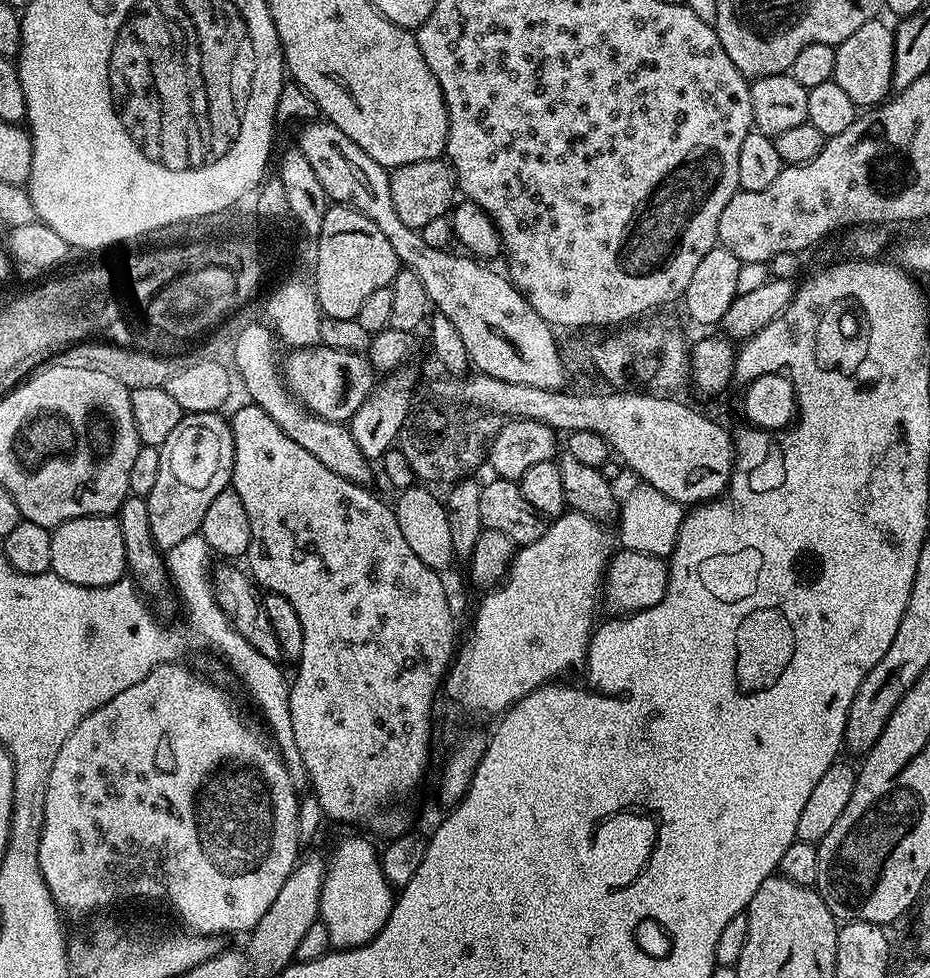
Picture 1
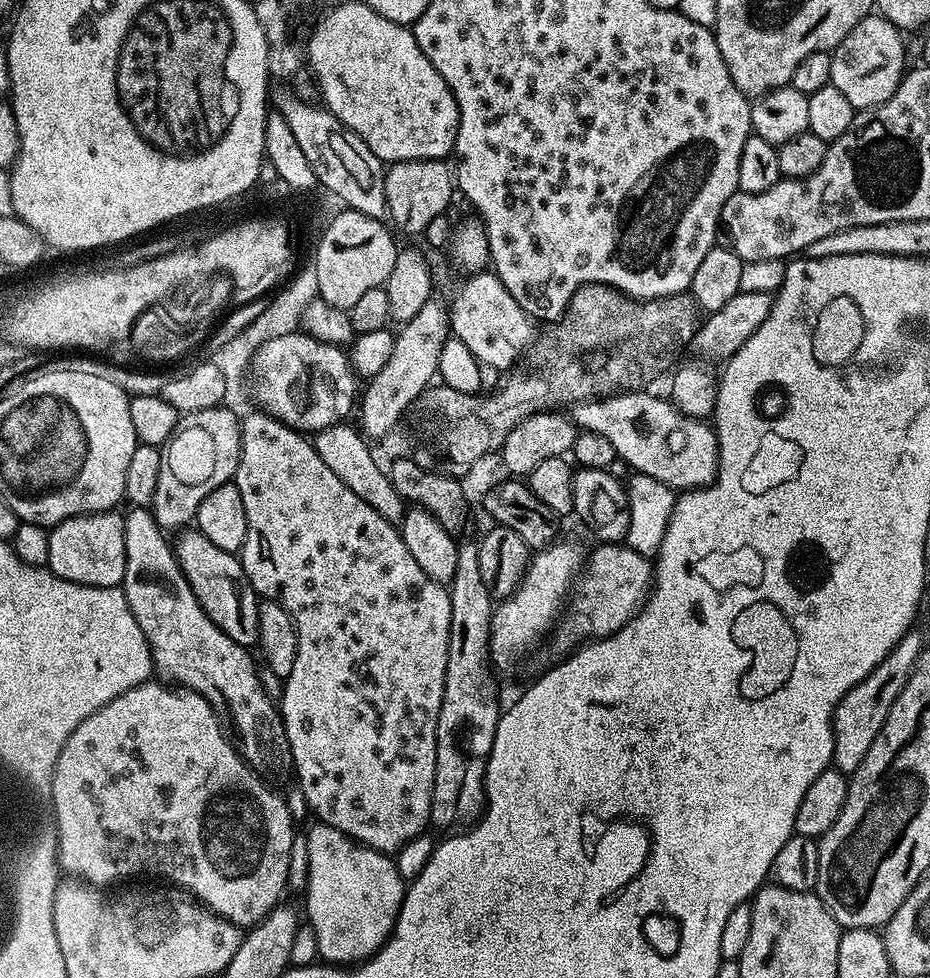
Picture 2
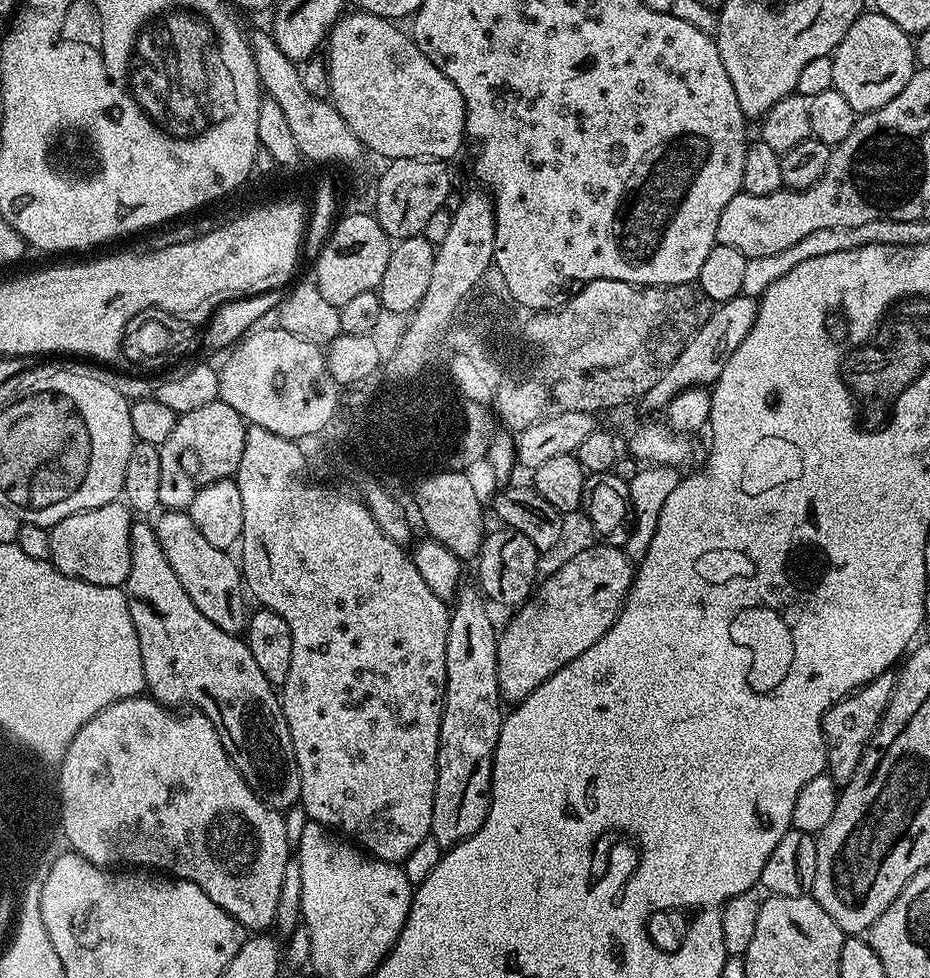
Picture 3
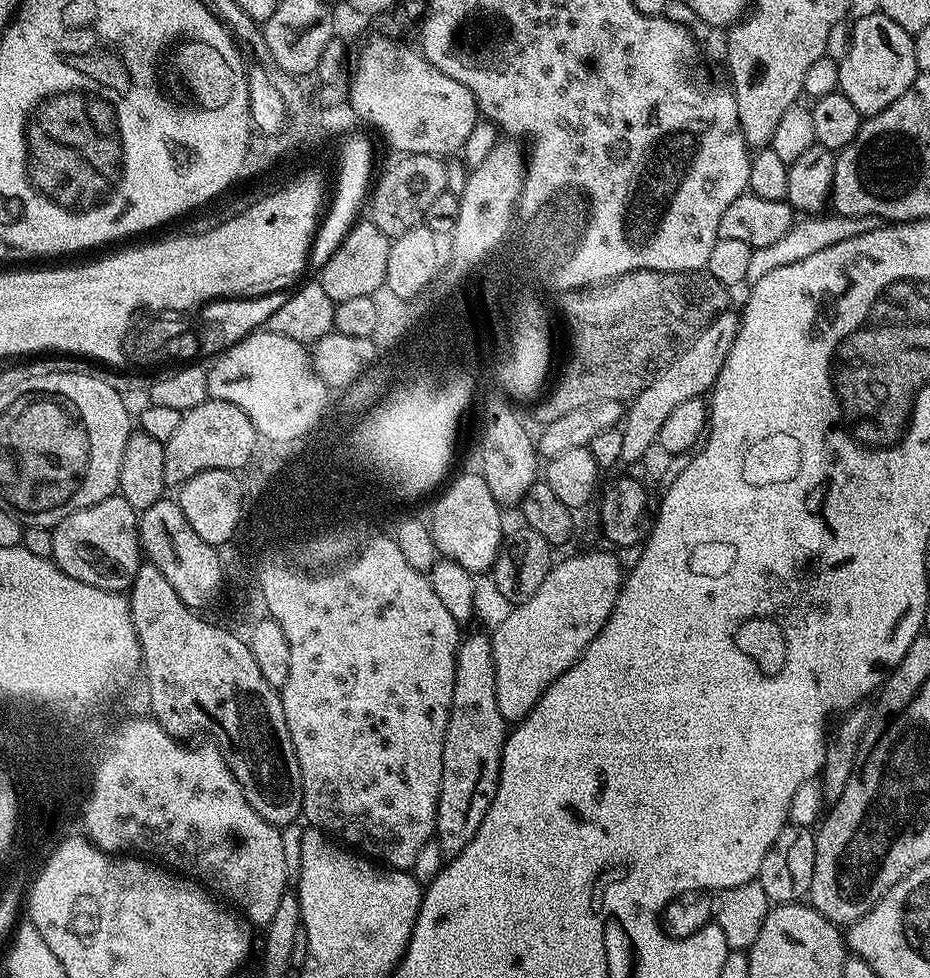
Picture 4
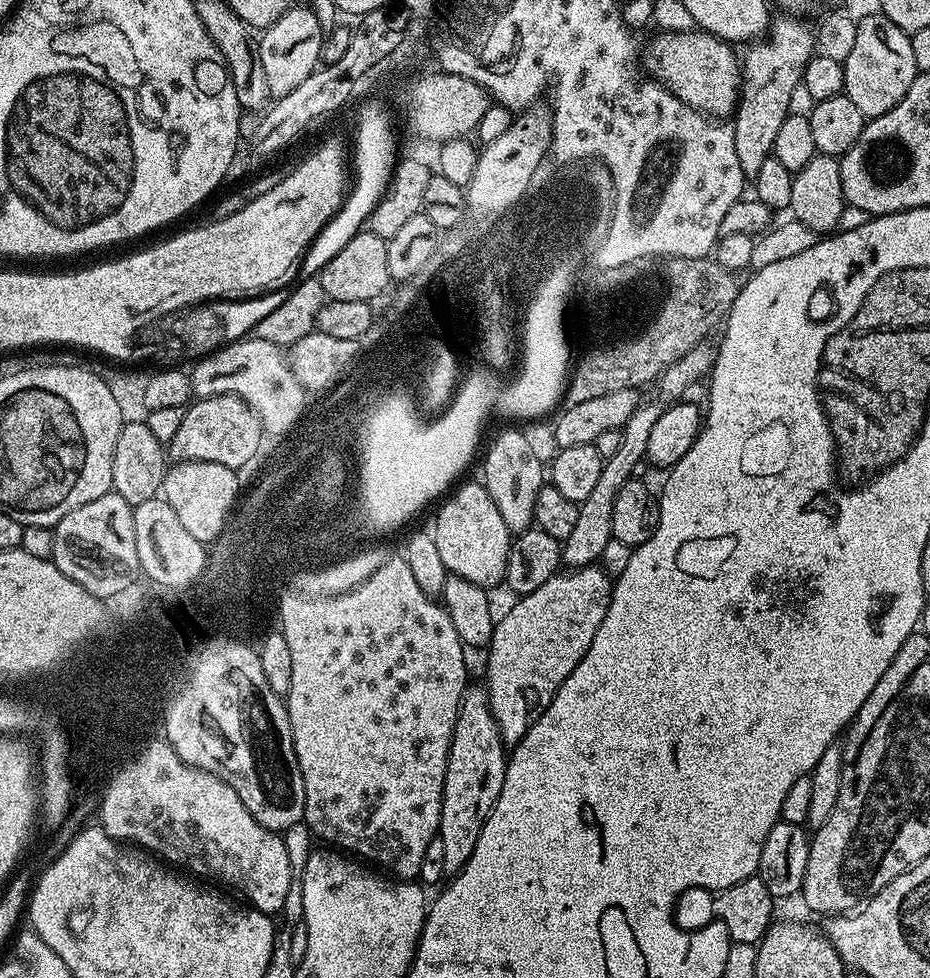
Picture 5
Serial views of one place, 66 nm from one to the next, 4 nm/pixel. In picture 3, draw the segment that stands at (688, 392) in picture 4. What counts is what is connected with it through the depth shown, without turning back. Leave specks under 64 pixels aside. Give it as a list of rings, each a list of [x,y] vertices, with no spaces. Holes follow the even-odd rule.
[[[741,294],[730,298],[724,304],[716,304],[711,309],[709,320],[690,338],[688,345],[678,358],[666,369],[658,382],[646,392],[642,404],[648,408],[664,410],[682,390],[715,384],[726,362],[730,362],[730,354],[734,354],[734,350],[738,350],[738,346],[746,342],[746,334],[750,334],[756,321],[757,303],[757,297]]]

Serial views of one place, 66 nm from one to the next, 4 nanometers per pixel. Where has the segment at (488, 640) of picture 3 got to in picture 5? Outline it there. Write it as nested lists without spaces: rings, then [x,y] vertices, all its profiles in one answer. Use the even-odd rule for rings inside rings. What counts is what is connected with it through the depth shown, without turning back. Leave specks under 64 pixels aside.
[[[469,686],[464,689],[458,710],[446,762],[446,782],[442,790],[438,846],[442,850],[445,873],[460,872],[470,854],[474,854],[474,842],[478,842],[478,834],[482,834],[484,823],[494,810],[494,802],[498,802],[505,763],[506,745],[500,739],[500,731],[488,705],[488,693],[483,687]]]

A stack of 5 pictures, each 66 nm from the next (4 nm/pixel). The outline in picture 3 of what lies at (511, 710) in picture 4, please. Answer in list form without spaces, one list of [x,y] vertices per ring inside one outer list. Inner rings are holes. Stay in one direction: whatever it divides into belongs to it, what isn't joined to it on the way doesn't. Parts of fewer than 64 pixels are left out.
[[[595,542],[589,548],[576,552],[548,581],[539,585],[538,591],[519,609],[520,612],[508,625],[503,625],[498,636],[498,682],[500,695],[505,701],[519,702],[527,698],[531,692],[538,690],[546,678],[558,674],[562,666],[574,662],[578,654],[586,654],[612,623],[619,618],[624,602],[628,599],[628,591],[632,588],[634,564],[628,559],[623,547],[615,544]]]

